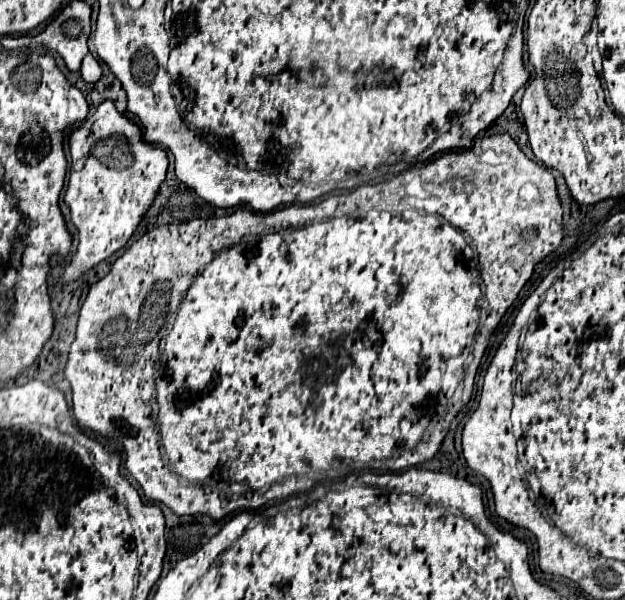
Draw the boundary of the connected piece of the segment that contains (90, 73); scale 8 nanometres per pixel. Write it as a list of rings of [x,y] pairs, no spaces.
[[[87,55],[83,59],[83,65],[81,65],[81,77],[87,81],[87,83],[97,83],[101,79],[103,71],[101,71],[101,65],[99,61],[93,57],[93,55]]]

